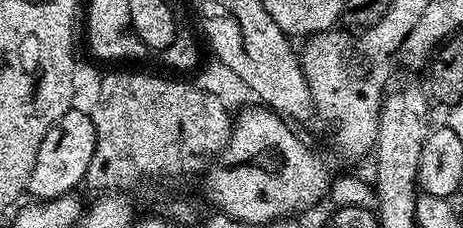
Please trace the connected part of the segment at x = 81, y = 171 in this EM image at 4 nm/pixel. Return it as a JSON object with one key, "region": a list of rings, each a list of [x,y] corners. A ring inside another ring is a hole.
{"region":[[[74,106],[42,138],[42,146],[38,146],[38,158],[34,162],[34,170],[30,170],[28,192],[36,200],[53,200],[59,196],[73,193],[76,187],[84,184],[84,176],[90,170],[90,158],[94,158],[96,131],[91,115],[87,111],[79,112]]]}

